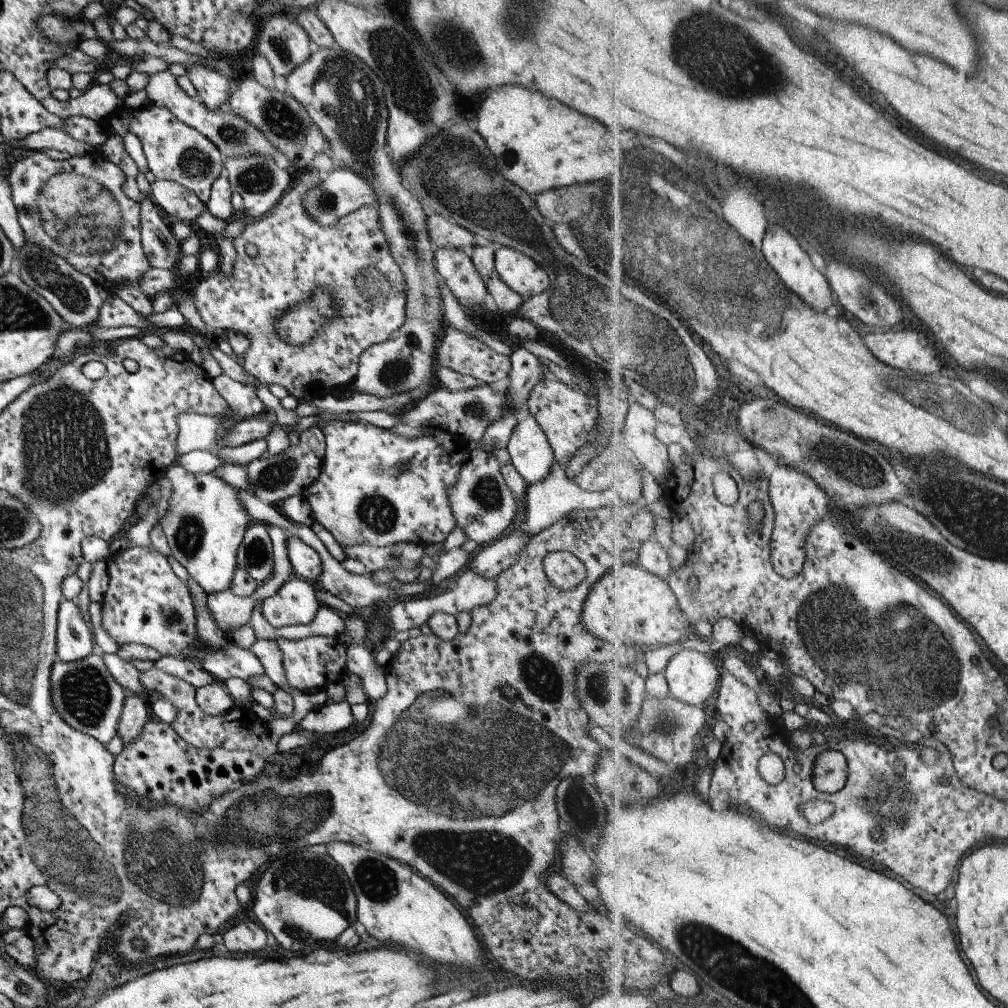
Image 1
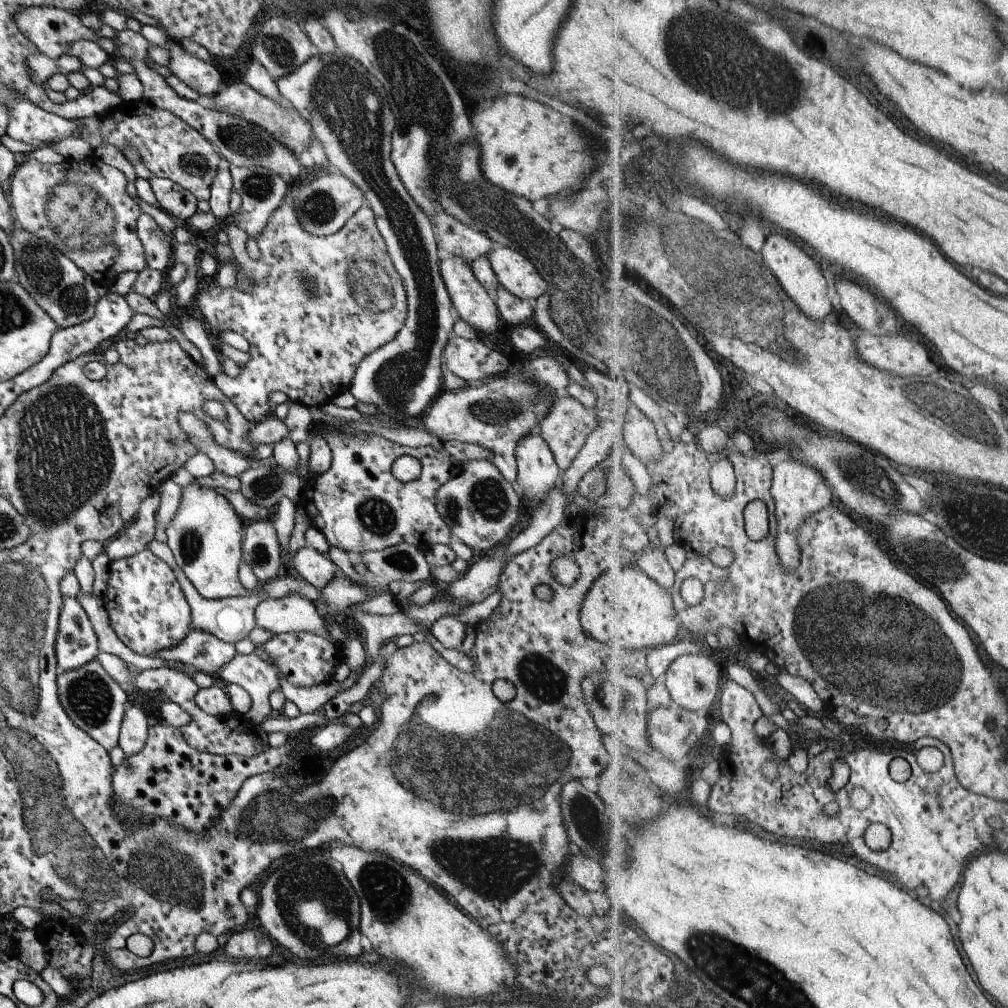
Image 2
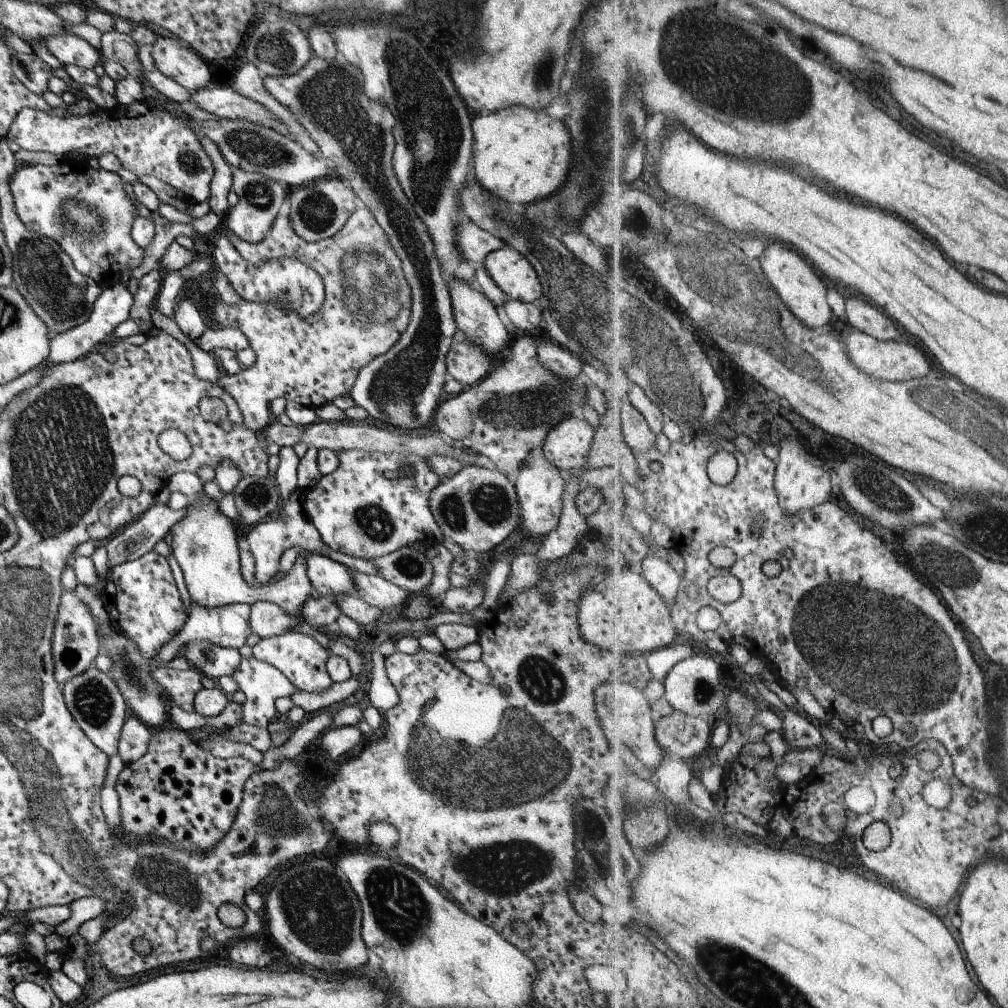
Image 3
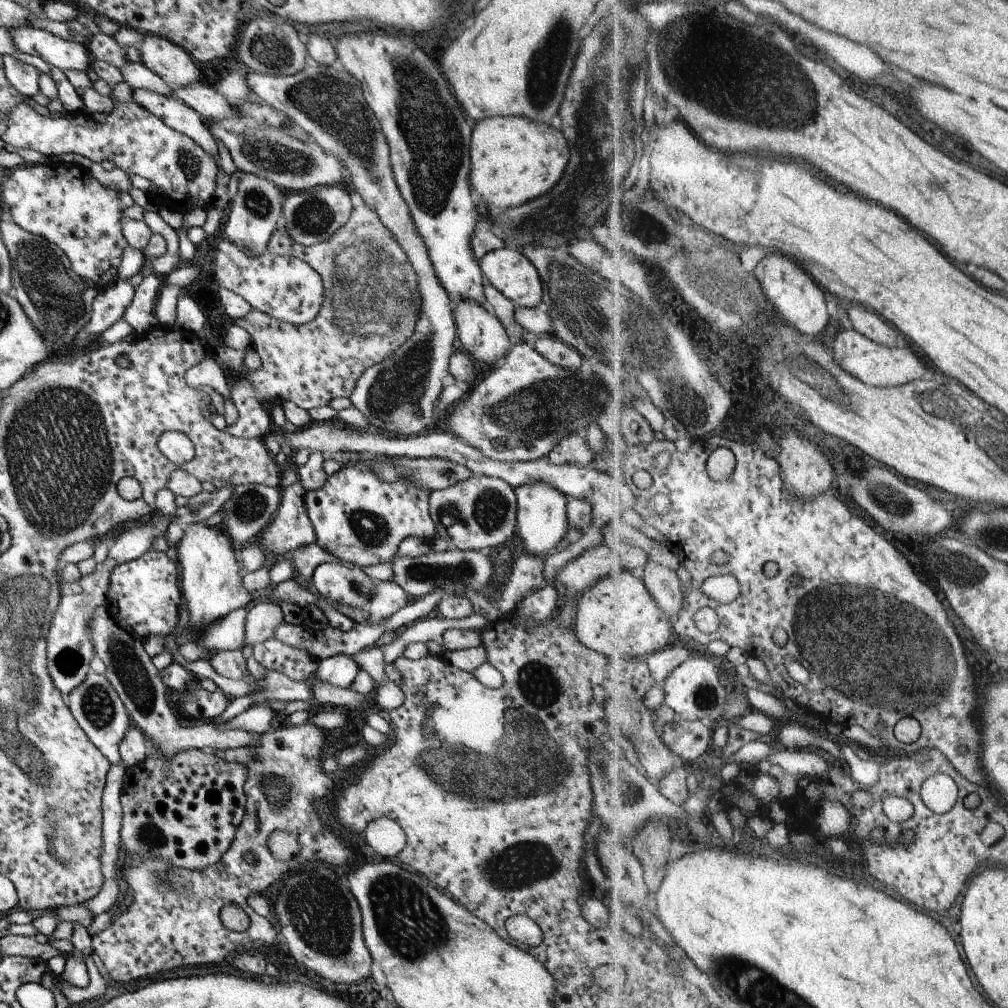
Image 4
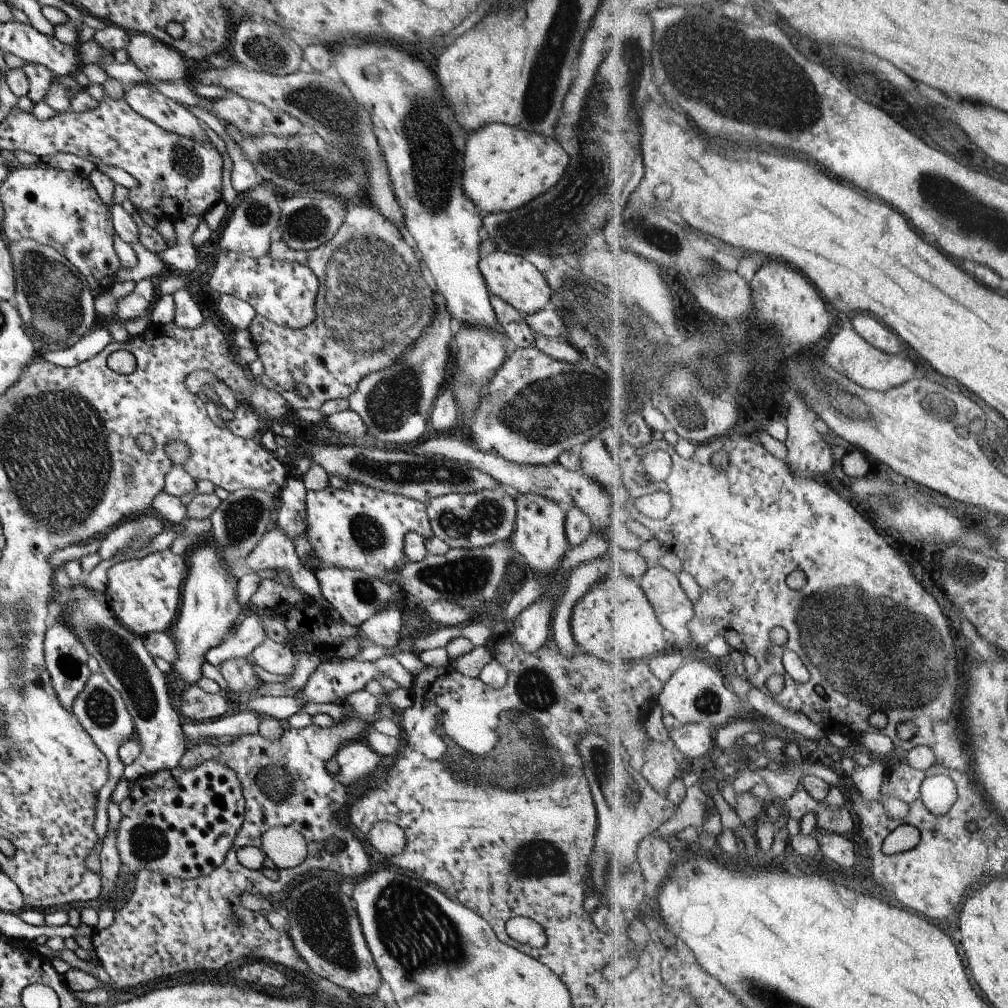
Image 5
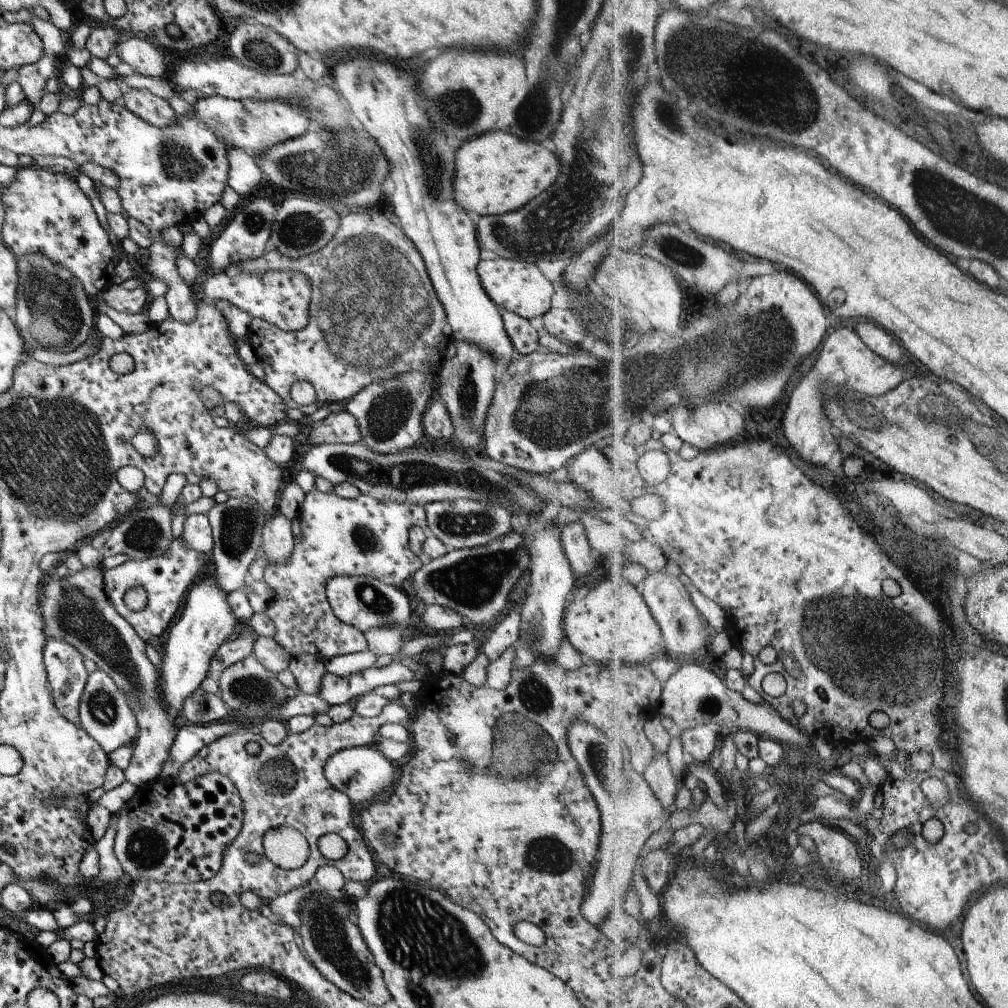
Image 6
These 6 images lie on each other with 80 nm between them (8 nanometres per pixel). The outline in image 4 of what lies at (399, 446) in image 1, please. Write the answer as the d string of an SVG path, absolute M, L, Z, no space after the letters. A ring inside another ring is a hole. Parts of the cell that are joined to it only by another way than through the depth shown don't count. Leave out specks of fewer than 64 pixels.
M363 461L347 463L330 474L323 486L304 492L303 504L317 543L333 554L361 568L389 562L405 537L432 538L436 530L428 513L428 488L405 481L382 481Z

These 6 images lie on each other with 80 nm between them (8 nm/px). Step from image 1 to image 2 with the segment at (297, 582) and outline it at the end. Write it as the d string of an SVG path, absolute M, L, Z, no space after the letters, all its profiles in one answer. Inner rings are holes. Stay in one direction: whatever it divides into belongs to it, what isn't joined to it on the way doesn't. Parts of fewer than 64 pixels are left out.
M287 593L278 599L266 598L254 610L256 626L279 633L311 633L326 638L332 645L341 647L342 643L331 639L317 614L315 605L306 596Z

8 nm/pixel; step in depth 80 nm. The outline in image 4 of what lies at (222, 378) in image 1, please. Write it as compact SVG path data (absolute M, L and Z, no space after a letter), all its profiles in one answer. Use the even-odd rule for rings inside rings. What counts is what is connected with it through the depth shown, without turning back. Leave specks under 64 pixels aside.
M367 205L355 206L350 210L350 215L348 216L347 222L338 228L326 241L318 242L317 244L311 246L303 246L302 244L296 243L285 230L285 227L280 227L275 229L269 237L266 244L266 250L272 255L287 255L290 257L297 257L300 261L306 262L307 266L310 266L319 276L322 278L322 285L324 286L324 299L322 300L320 309L309 322L294 325L291 323L286 323L285 321L280 321L279 319L270 317L268 314L261 312L257 309L251 309L247 311L245 316L242 316L238 320L235 320L233 324L242 328L250 336L251 348L258 354L260 358L260 365L257 370L248 371L245 375L239 375L236 380L228 388L230 409L233 411L233 416L230 417L228 427L225 430L235 437L243 438L255 438L259 439L264 435L265 429L267 429L270 416L268 413L268 407L271 401L278 401L282 403L283 401L293 402L295 406L299 408L304 408L309 410L309 408L319 408L319 406L325 406L333 398L345 398L351 394L353 390L355 381L359 378L359 375L368 366L382 361L384 357L388 357L394 350L400 345L402 341L406 341L409 335L412 333L416 316L418 315L420 298L416 287L416 276L405 256L405 253L401 250L401 247L395 242L392 234L381 224L381 221L377 218L374 210L371 210Z

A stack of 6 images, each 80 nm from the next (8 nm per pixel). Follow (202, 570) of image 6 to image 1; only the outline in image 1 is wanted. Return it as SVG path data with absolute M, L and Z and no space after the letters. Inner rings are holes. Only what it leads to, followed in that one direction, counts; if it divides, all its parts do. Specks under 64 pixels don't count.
M130 545L120 551L112 551L106 561L109 579L103 600L100 602L103 630L117 644L134 642L153 648L159 656L181 657L192 665L223 682L236 676L246 682L251 675L263 675L261 663L251 649L238 648L228 641L220 649L198 647L196 616L184 582L172 573L165 556L153 547Z

